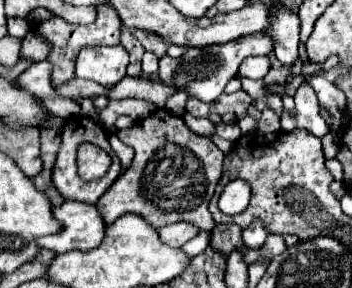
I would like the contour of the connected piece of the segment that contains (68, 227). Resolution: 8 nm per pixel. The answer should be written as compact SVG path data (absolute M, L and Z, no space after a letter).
M64 201L60 207L54 207L54 217L58 217L58 221L64 225L64 231L58 235L50 235L50 237L40 237L38 245L44 249L54 249L56 253L66 253L72 249L94 249L102 243L104 239L104 231L106 231L106 223L98 211L96 205L90 203L80 203L80 201Z

